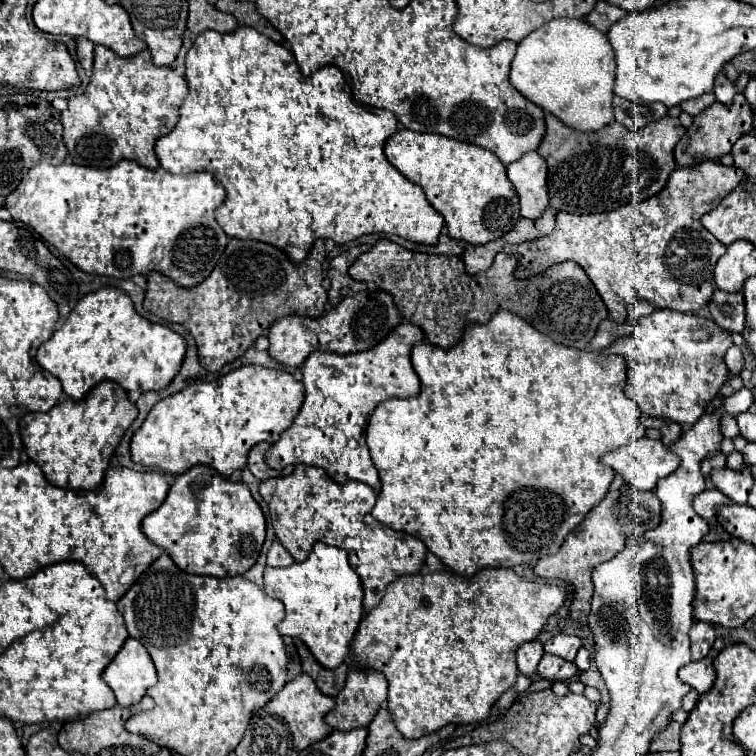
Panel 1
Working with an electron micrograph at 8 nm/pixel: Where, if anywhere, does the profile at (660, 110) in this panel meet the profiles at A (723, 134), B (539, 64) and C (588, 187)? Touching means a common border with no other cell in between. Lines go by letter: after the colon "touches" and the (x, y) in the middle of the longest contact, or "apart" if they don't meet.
A: apart
B: touches (612, 108)
C: touches (641, 129)

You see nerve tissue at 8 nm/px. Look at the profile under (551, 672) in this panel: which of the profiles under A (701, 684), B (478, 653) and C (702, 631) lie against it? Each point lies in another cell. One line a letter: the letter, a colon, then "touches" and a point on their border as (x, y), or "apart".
A: apart
B: apart
C: apart

